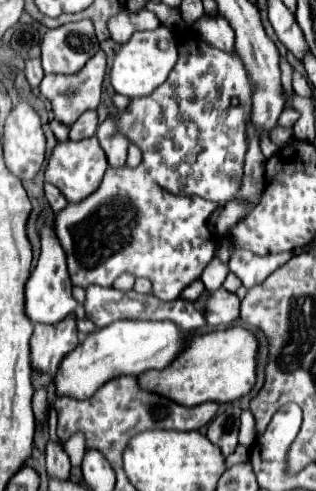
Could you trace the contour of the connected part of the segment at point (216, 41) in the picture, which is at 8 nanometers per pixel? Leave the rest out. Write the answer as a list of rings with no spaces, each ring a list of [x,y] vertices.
[[[202,16],[196,24],[194,24],[194,30],[198,32],[198,36],[210,44],[212,48],[218,48],[218,50],[226,50],[230,52],[234,50],[235,34],[232,27],[224,18],[216,16],[216,18],[210,18],[210,16]]]

